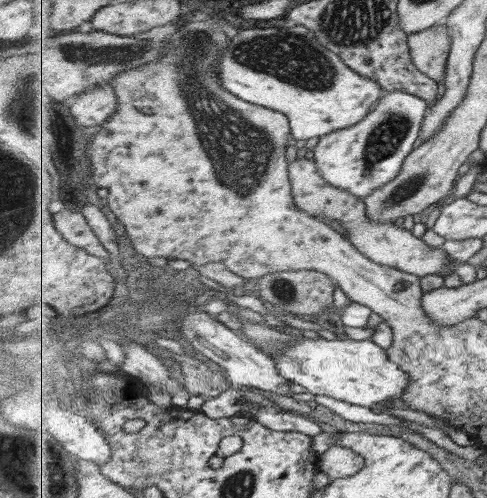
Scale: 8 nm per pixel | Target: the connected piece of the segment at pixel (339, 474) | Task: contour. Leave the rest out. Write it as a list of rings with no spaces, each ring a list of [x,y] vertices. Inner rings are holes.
[[[331,446],[322,454],[320,466],[329,482],[333,482],[333,480],[356,476],[366,468],[366,460],[355,450]]]

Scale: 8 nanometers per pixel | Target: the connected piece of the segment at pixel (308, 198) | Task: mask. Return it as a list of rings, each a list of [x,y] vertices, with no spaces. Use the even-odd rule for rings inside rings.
[[[295,159],[290,163],[290,181],[294,192],[295,203],[299,208],[307,211],[310,216],[321,215],[329,219],[339,219],[341,225],[347,231],[347,239],[351,241],[367,258],[374,260],[383,266],[392,266],[417,276],[429,276],[429,274],[443,274],[451,259],[447,251],[441,246],[431,247],[425,244],[421,237],[415,236],[413,232],[395,226],[393,223],[379,223],[371,221],[367,217],[367,204],[363,202],[363,197],[355,196],[349,190],[335,188],[333,184],[319,172],[315,160]]]

